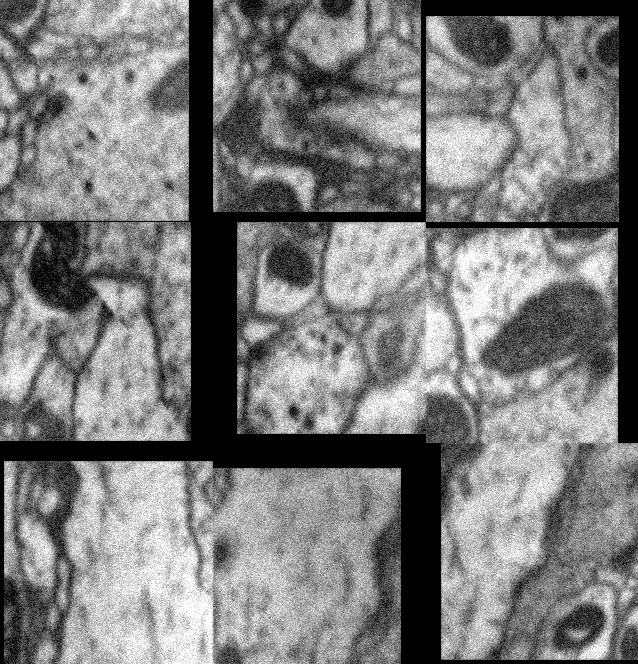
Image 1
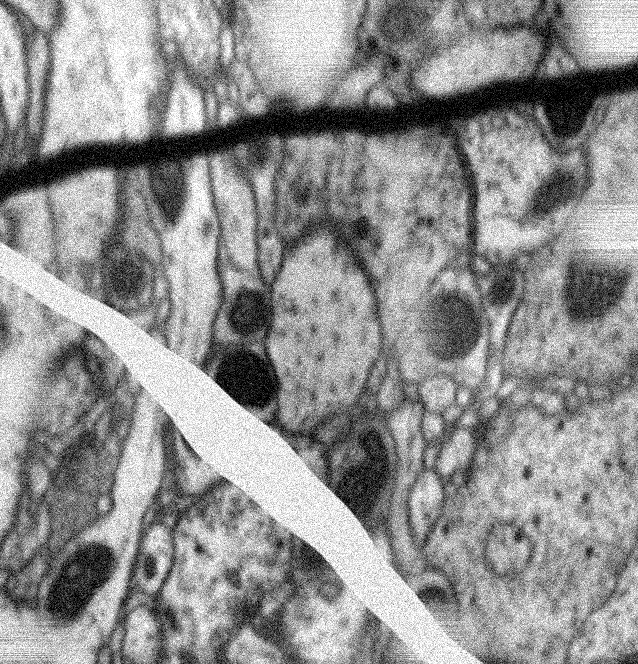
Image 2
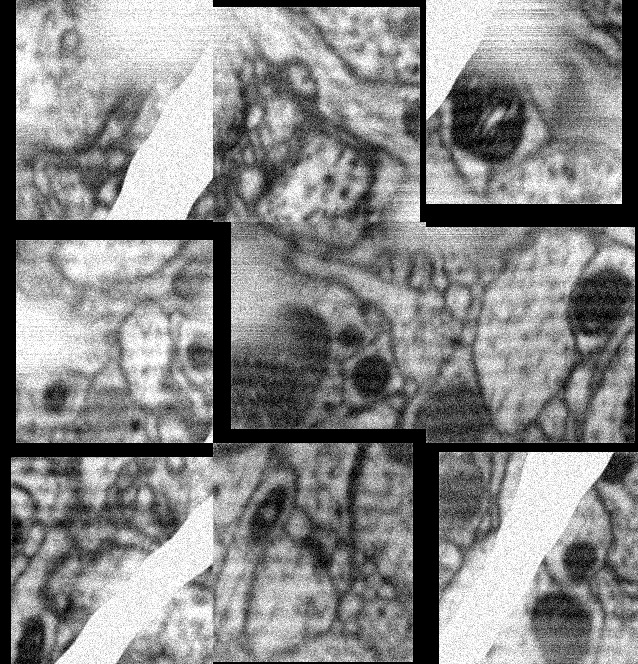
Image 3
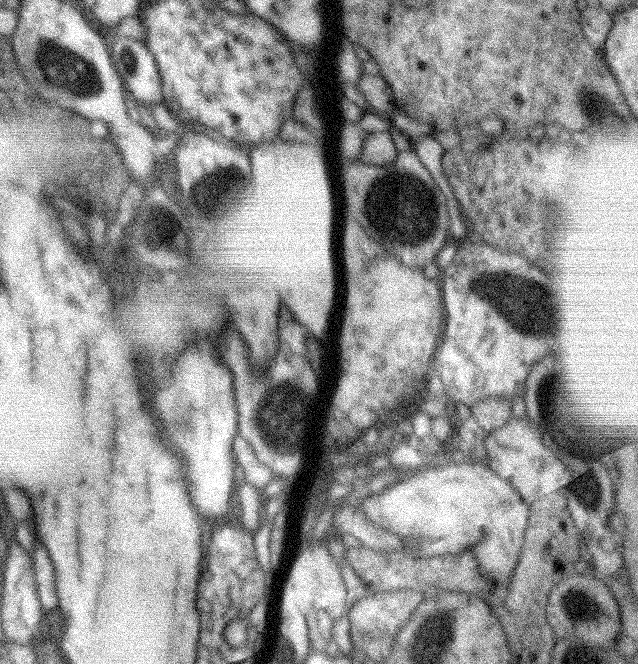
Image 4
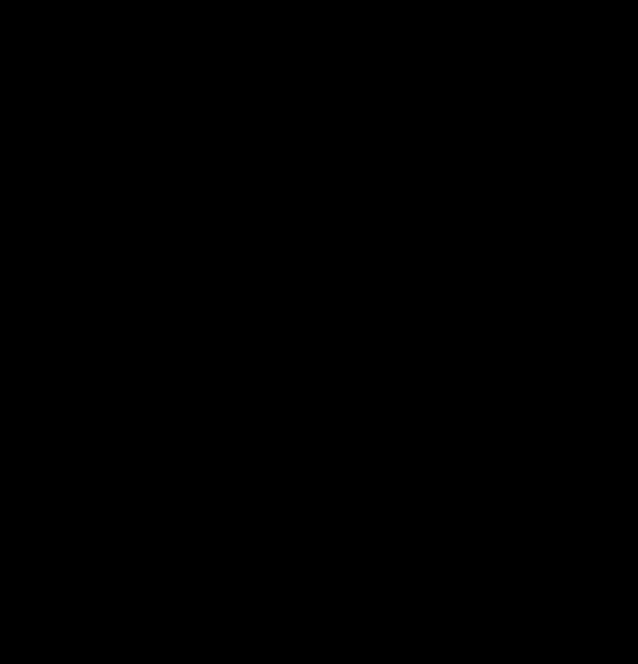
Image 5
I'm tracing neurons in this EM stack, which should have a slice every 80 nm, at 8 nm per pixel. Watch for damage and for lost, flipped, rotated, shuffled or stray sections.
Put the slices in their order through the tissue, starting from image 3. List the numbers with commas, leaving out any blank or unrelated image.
3, 2, 4, 1

